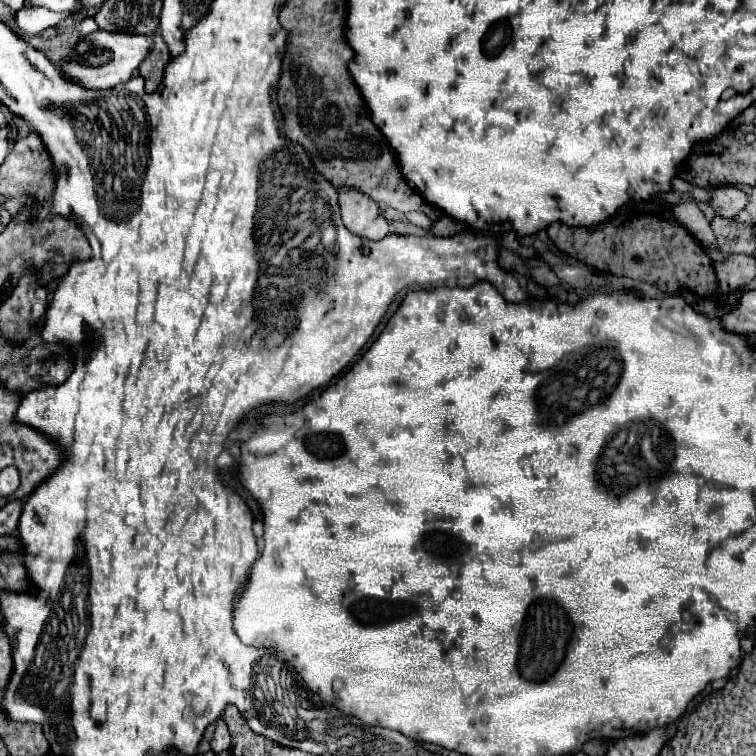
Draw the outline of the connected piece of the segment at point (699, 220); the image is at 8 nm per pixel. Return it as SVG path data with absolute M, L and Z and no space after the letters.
M682 201L682 203L674 205L672 211L674 211L674 217L678 219L678 223L684 225L700 243L706 243L712 247L716 245L716 237L712 235L710 223L694 201Z

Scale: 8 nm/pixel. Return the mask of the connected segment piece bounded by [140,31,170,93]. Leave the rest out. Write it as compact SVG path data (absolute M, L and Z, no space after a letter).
M160 31L154 33L154 47L150 51L150 55L146 57L146 61L140 65L140 75L146 81L146 91L152 93L156 91L156 87L162 83L164 77L164 67L168 65L170 59L170 51L166 47L166 43L160 37Z

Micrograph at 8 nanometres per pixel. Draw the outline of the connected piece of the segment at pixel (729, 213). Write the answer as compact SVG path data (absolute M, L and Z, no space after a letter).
M720 185L710 189L710 207L728 219L736 217L746 207L746 203L748 195L734 185Z

